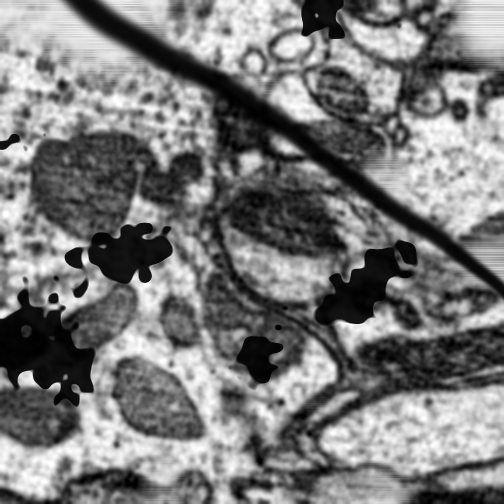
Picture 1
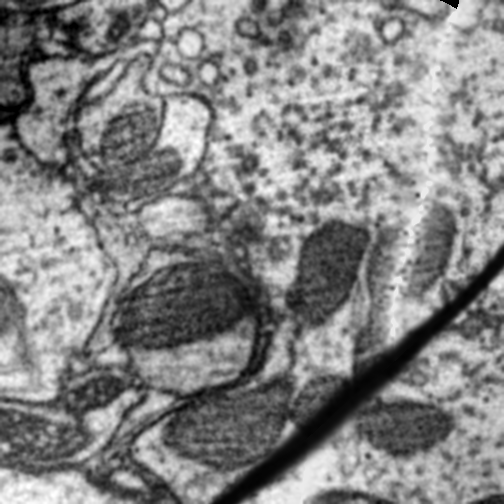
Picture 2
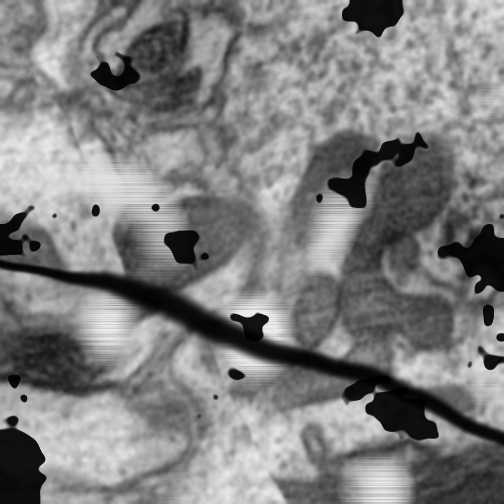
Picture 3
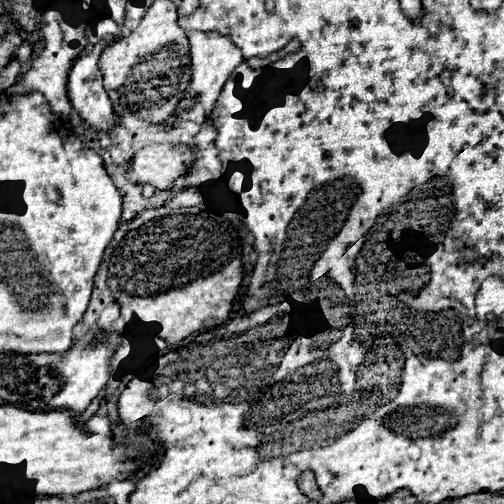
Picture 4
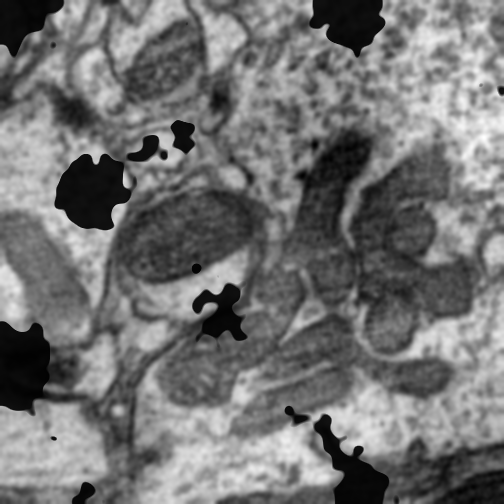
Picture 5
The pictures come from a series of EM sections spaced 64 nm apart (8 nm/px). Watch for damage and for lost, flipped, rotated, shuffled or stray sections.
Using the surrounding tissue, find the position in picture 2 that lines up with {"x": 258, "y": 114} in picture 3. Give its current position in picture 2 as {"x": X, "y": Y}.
{"x": 241, "y": 194}

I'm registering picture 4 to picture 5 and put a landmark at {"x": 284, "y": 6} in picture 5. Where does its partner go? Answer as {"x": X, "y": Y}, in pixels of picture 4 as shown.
{"x": 276, "y": 28}

